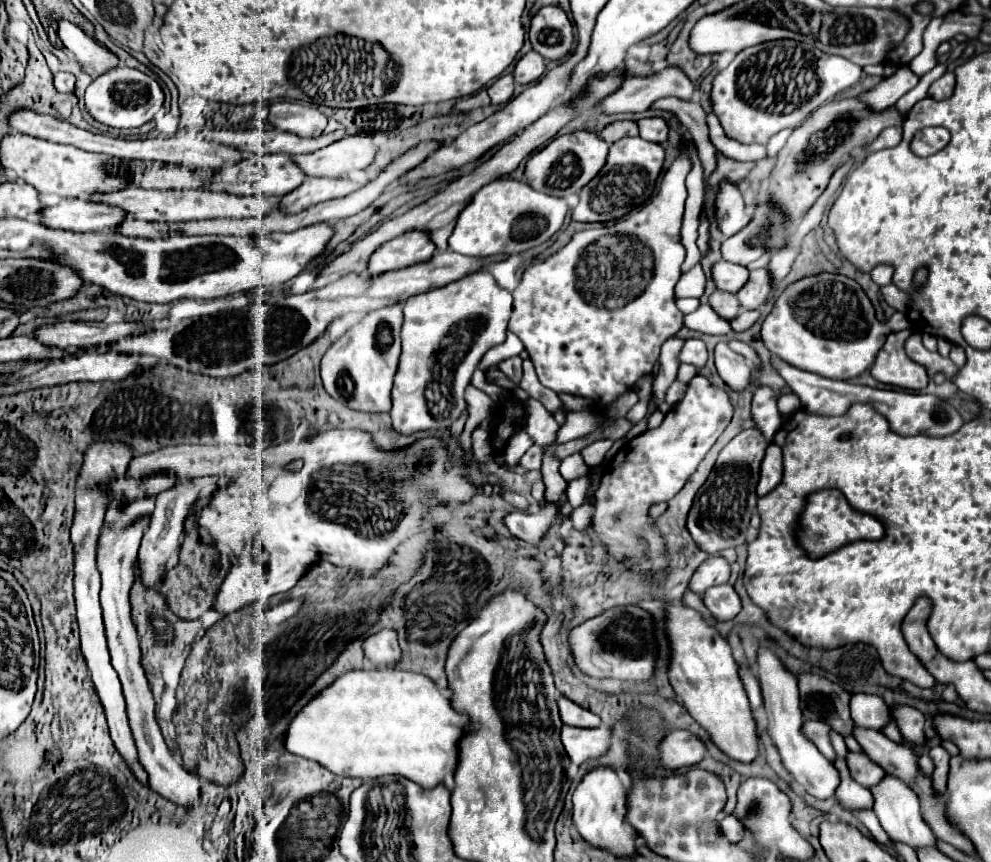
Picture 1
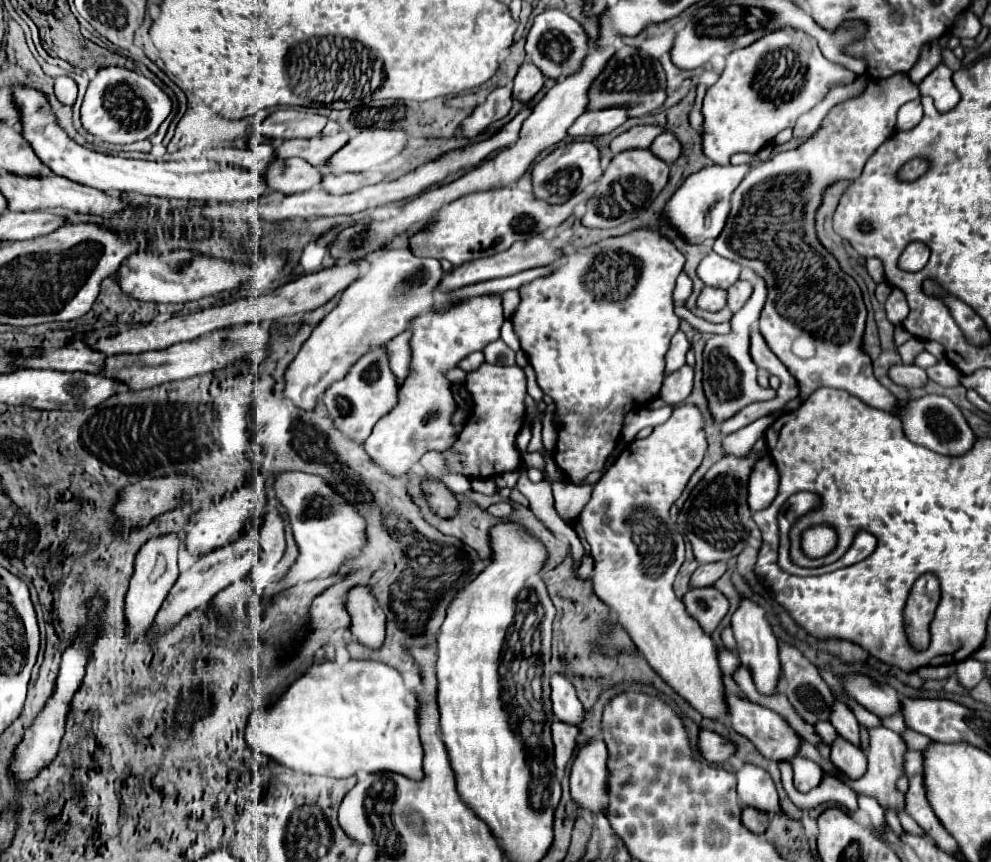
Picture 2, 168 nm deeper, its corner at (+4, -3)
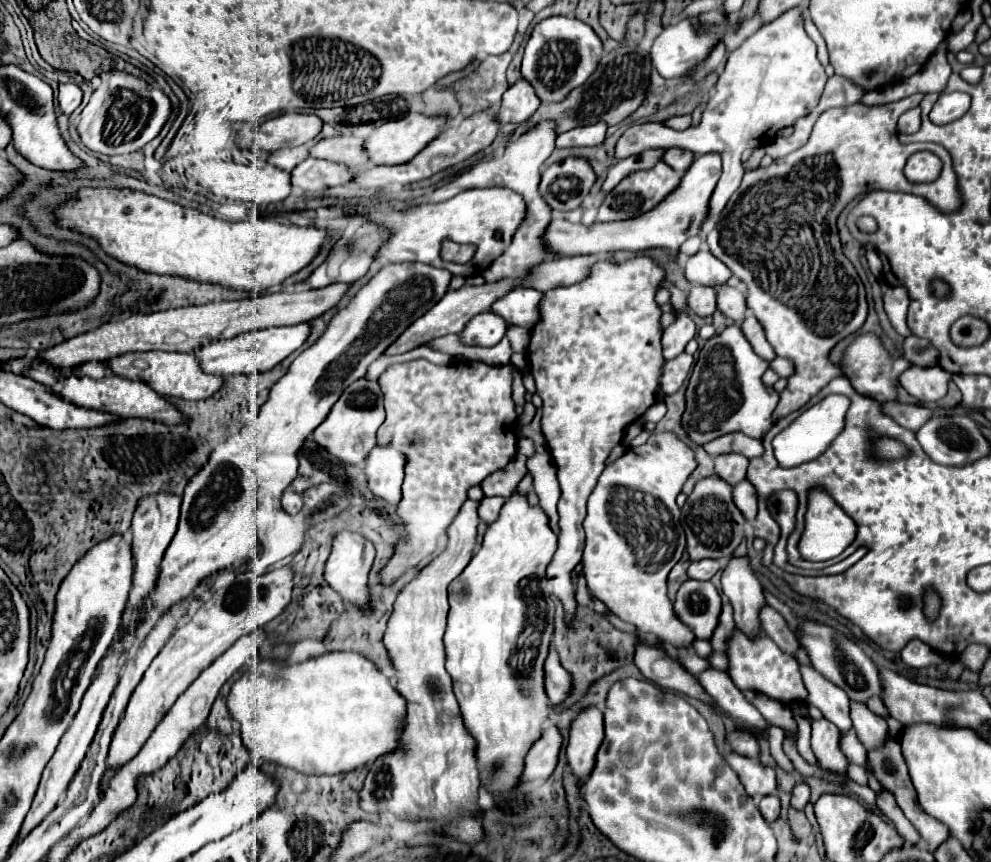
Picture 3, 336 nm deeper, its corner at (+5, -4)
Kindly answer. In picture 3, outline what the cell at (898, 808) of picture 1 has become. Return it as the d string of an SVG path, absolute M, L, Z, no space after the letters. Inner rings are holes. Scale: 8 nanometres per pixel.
M852 702L850 706L850 718L856 736L860 738L860 742L868 752L884 746L884 740L888 738L888 724L884 718L872 714L866 704L856 704L856 702Z

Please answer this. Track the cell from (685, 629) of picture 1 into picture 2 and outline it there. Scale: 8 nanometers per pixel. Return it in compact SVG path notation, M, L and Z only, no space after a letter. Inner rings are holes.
M681 405L673 409L673 415L645 439L635 439L629 443L611 469L593 485L591 501L579 515L579 523L585 531L585 539L591 547L593 569L593 591L595 595L617 613L617 623L629 633L631 641L645 655L649 665L683 697L687 699L703 717L723 719L727 723L725 689L721 683L721 669L717 667L715 643L701 625L685 611L683 601L673 593L675 575L685 559L685 543L681 531L677 531L675 521L671 521L669 509L683 493L689 477L701 465L707 451L707 441L703 433L703 419L695 405Z

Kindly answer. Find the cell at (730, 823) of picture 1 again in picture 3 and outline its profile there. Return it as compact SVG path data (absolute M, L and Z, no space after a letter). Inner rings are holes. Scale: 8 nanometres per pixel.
M766 796L758 802L758 808L760 808L760 814L764 816L766 822L774 822L778 816L780 816L780 802L776 796Z

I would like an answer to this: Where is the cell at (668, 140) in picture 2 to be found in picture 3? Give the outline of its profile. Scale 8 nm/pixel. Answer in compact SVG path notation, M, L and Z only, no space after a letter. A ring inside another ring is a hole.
M666 148L664 154L662 154L662 160L664 160L670 168L674 168L676 172L684 172L684 170L692 164L694 154L688 152L688 150L684 150L684 148Z

